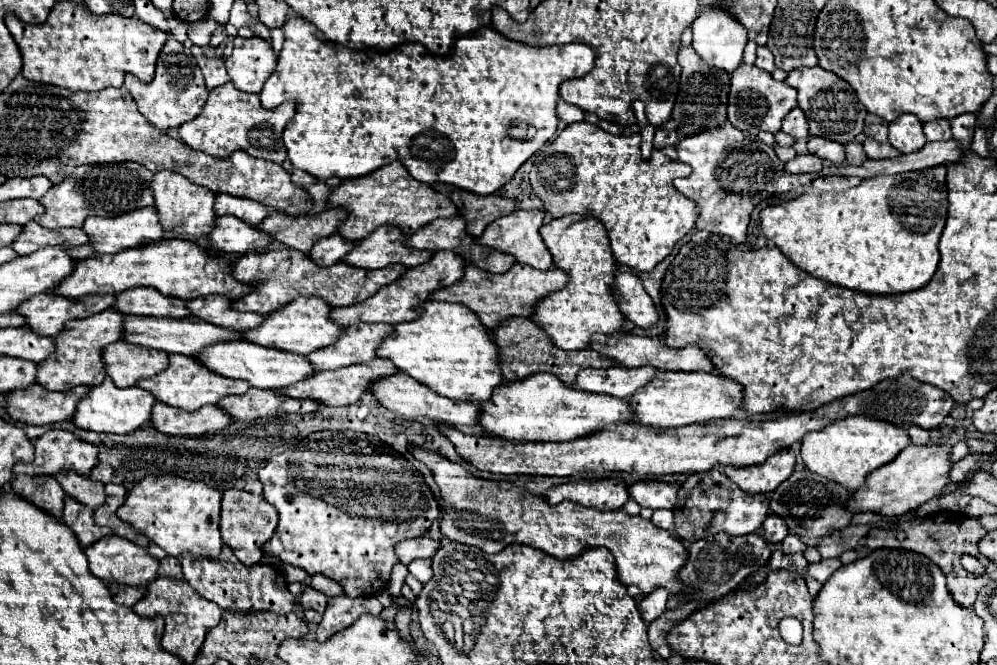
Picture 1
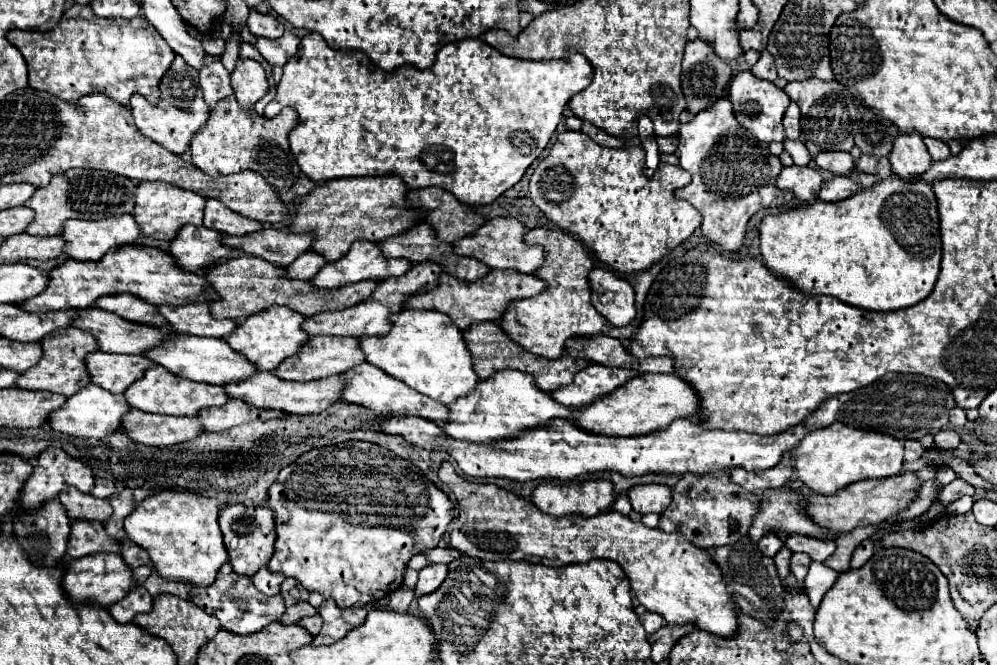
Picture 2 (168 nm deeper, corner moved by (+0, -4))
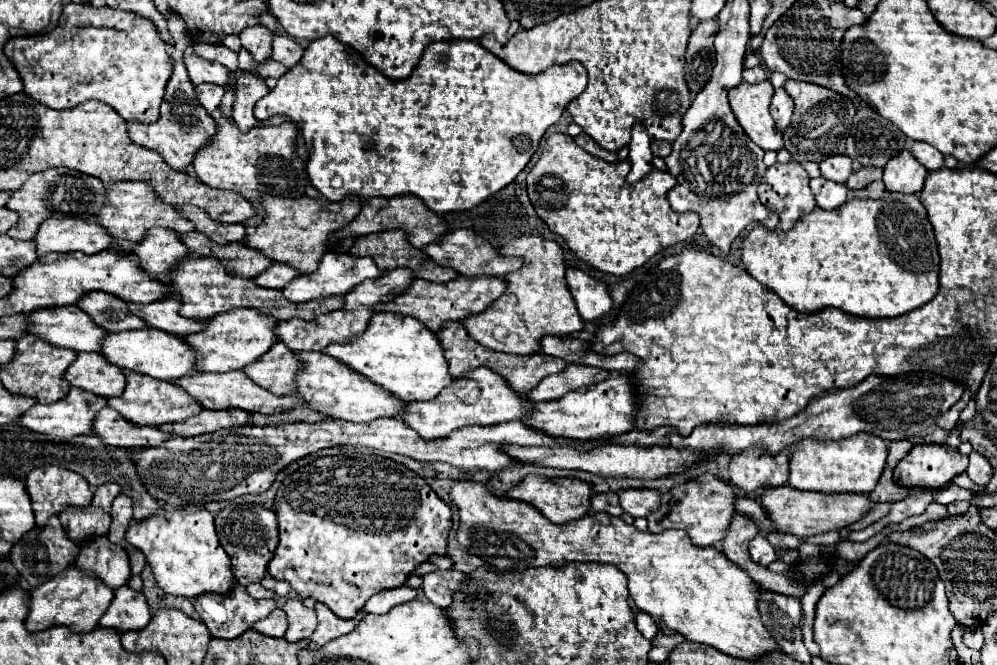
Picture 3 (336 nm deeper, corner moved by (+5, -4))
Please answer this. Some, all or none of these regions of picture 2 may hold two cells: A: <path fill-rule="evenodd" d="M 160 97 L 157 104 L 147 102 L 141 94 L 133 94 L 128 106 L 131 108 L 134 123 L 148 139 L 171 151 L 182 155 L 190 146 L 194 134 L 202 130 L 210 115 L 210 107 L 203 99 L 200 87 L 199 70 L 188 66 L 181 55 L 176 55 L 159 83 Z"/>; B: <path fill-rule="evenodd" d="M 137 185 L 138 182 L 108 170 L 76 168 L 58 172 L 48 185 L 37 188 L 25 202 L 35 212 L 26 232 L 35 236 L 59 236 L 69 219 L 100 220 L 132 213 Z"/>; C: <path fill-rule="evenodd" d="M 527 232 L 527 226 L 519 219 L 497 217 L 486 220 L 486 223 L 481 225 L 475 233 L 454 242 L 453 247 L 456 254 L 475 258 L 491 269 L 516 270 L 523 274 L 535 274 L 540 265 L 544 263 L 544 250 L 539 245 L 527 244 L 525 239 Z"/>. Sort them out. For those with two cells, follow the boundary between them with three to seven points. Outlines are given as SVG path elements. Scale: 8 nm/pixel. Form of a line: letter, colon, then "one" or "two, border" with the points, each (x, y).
A: one
B: one
C: one

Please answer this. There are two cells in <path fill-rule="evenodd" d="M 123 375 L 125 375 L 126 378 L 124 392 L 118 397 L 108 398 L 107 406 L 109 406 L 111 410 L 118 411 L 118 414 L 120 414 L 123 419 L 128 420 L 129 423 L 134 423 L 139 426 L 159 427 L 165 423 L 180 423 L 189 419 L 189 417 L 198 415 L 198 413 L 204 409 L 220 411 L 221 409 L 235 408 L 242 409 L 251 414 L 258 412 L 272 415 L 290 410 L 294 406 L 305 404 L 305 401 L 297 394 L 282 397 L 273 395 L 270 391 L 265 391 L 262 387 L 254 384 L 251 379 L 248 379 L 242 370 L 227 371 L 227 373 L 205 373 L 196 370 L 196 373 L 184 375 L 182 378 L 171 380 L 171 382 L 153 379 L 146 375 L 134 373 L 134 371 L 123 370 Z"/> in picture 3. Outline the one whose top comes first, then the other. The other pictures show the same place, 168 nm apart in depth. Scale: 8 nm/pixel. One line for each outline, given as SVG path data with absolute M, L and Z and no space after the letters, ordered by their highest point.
M123 370L126 378L126 385L122 395L108 398L107 406L111 410L118 411L118 414L129 423L139 426L159 427L165 423L180 423L189 417L194 417L203 411L196 400L183 391L181 387L172 382L153 379L146 375L134 373L134 371Z
M242 370L227 371L227 373L205 373L198 372L184 375L182 378L171 380L172 384L181 387L202 409L220 411L221 409L242 409L243 411L264 413L272 415L282 411L290 410L292 407L305 404L297 394L282 397L273 395L270 391L265 391L262 387L254 384L251 379L246 377Z

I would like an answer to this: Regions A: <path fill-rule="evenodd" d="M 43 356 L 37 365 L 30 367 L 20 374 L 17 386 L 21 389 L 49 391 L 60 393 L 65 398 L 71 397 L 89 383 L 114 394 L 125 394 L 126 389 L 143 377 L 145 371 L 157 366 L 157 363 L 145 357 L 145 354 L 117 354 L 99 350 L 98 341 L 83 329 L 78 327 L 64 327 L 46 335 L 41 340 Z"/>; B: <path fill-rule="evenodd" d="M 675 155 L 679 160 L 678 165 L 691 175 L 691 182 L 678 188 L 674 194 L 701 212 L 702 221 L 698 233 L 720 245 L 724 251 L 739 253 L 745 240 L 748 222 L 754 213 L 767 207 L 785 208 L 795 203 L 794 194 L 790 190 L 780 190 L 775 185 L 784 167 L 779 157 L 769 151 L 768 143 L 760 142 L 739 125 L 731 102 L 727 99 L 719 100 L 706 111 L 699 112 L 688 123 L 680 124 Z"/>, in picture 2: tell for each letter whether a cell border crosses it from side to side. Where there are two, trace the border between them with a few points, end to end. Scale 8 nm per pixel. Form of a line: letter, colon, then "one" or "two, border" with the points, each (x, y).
A: two, border (98, 350), (91, 351), (84, 359), (86, 371), (92, 382)
B: one

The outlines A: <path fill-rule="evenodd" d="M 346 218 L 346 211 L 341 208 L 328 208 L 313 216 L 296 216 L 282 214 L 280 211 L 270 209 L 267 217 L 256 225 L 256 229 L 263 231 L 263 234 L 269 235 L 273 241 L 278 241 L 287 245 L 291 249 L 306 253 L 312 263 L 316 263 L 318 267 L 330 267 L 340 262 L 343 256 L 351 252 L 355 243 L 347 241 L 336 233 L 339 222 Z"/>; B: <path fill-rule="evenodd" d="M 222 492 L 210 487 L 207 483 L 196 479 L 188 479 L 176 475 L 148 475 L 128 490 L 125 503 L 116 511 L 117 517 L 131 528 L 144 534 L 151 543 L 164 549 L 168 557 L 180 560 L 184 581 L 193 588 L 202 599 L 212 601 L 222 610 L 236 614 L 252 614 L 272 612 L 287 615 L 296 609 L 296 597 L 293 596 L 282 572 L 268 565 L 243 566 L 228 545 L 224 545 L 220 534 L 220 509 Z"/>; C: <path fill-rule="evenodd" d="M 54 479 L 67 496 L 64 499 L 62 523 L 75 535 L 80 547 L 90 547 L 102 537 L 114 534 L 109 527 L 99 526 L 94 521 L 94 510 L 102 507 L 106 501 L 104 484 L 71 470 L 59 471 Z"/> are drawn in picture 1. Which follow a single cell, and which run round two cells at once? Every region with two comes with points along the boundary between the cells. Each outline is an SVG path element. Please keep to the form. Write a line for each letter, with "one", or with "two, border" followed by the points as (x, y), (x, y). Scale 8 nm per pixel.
A: two, border (335, 232), (320, 238), (307, 254)
B: two, border (224, 545), (221, 548), (219, 557), (215, 559), (197, 558), (186, 552), (178, 558)
C: two, border (67, 497), (73, 498), (93, 510)

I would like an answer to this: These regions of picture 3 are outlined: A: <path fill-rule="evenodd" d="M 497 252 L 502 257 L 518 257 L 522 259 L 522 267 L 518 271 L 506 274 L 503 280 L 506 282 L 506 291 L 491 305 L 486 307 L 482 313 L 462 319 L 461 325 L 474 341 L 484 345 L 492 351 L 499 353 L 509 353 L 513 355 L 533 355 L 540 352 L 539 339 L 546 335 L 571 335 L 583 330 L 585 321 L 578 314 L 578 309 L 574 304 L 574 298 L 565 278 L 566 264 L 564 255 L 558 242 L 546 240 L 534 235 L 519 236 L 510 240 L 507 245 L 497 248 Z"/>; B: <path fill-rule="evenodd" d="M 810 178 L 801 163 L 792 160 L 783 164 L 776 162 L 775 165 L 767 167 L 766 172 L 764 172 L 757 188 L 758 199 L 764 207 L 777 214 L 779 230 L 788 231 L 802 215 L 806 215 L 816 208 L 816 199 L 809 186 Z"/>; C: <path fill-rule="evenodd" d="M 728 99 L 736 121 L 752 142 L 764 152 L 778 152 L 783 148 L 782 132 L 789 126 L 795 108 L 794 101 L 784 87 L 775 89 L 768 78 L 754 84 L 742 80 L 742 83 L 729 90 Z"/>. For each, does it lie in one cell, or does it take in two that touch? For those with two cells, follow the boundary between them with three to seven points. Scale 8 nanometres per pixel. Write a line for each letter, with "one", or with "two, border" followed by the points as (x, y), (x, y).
A: one
B: one
C: two, border (775, 89), (771, 97), (769, 112), (775, 127), (781, 133)

